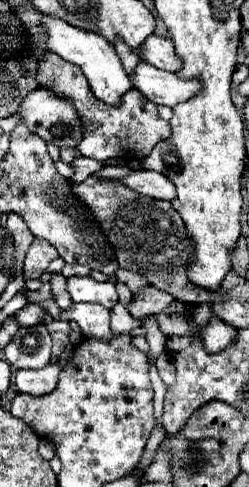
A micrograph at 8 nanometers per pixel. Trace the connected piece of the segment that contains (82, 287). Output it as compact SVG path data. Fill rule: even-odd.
M69 277L67 291L75 303L99 303L111 309L117 303L117 289L113 283L99 283L91 277Z

